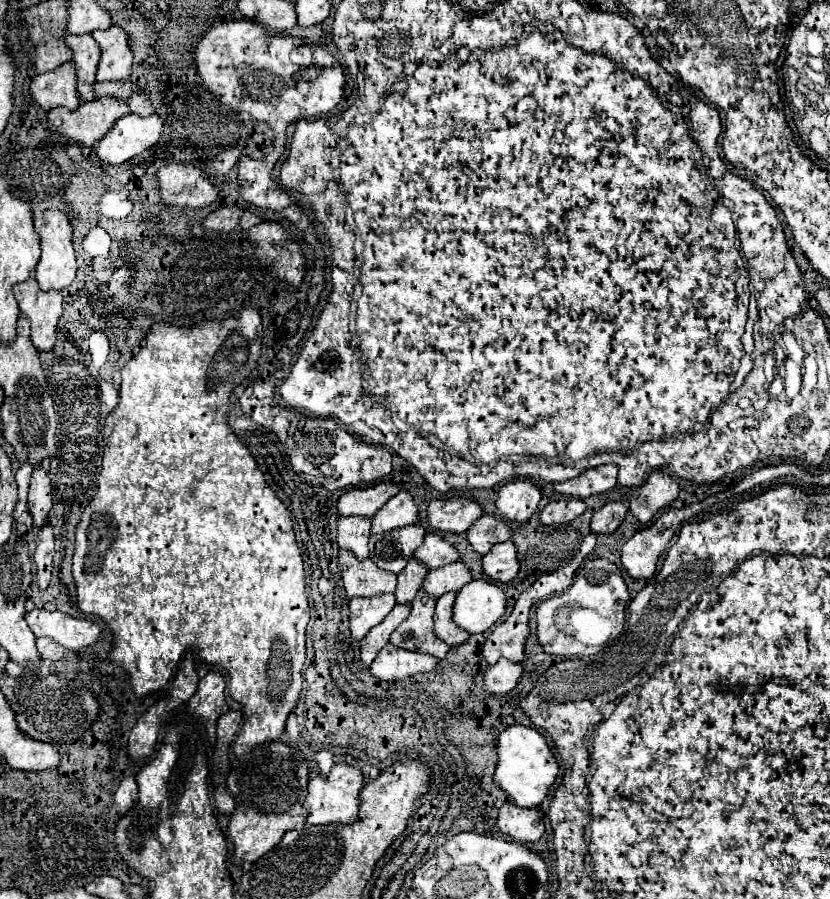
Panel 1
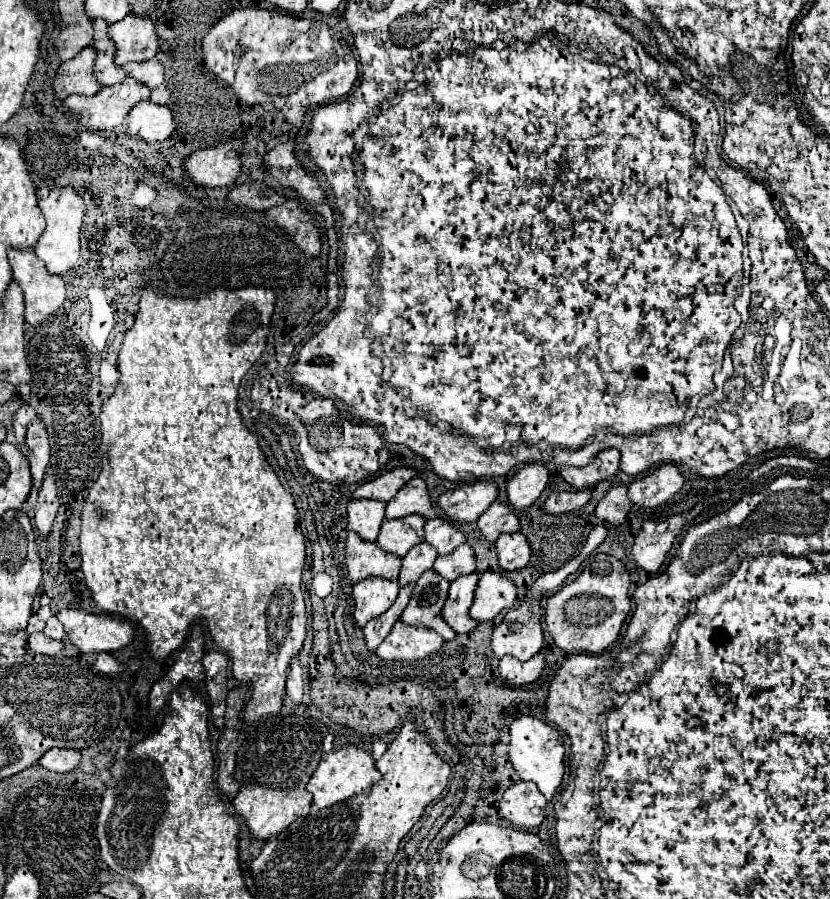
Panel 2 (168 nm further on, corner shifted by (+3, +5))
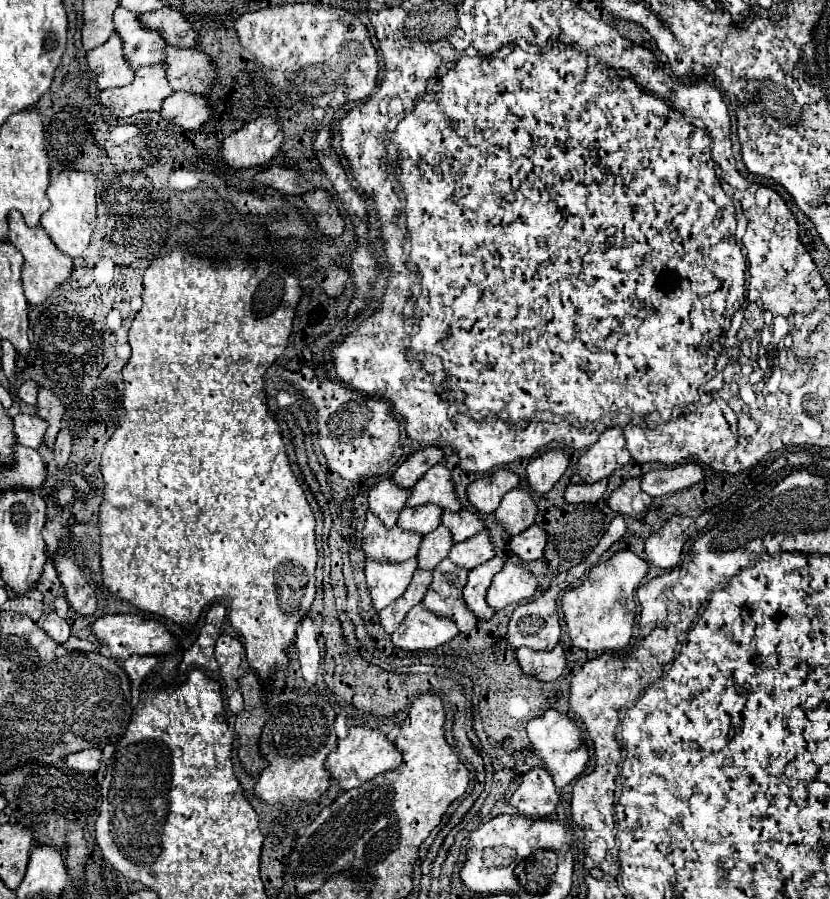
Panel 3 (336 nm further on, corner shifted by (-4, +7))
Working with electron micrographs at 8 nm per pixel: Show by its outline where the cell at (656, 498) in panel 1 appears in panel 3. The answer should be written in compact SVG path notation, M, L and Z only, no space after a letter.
M679 464L673 468L651 470L641 480L641 490L651 498L665 496L671 492L679 492L697 484L703 478L703 470L697 464Z

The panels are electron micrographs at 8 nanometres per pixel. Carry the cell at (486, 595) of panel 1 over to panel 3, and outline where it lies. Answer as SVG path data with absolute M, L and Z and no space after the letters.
M505 562L487 590L487 604L493 610L503 610L509 604L517 604L531 598L535 588L537 582L533 574L523 568L523 564Z

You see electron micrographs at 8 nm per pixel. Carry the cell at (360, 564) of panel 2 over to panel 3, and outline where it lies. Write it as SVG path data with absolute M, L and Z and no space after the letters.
M373 514L367 516L363 528L363 552L375 562L405 562L417 556L421 544L419 534L399 530L399 526L387 530Z

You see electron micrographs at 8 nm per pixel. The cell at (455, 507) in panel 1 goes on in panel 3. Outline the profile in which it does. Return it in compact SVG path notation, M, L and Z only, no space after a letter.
M497 470L471 482L467 486L467 500L477 508L477 512L493 514L499 508L501 498L509 490L517 488L517 484L519 484L517 474L513 474L511 470Z

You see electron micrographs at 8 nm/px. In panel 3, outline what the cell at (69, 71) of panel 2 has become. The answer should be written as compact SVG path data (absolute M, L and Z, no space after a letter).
M113 34L105 44L87 52L87 72L95 78L97 88L117 88L129 84L133 70L123 62L123 46Z

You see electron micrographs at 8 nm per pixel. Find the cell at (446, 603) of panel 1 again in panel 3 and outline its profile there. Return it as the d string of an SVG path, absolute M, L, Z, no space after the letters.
M495 556L489 562L469 570L469 578L463 588L463 600L465 600L467 608L477 616L479 622L489 620L495 614L485 602L485 592L491 584L491 578L501 570L501 566L503 566L503 560Z

